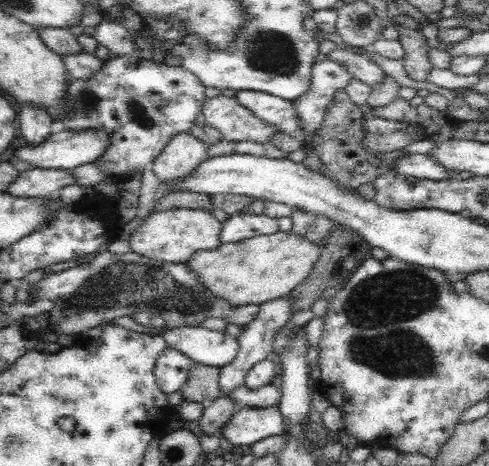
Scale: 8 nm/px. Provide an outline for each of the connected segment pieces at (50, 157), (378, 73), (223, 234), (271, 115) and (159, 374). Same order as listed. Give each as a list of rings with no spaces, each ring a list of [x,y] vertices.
[[[64,130],[58,134],[50,134],[40,146],[24,144],[24,148],[14,152],[13,156],[30,165],[30,168],[54,169],[68,171],[84,164],[94,163],[102,154],[106,154],[106,148],[110,144],[110,137],[106,131],[81,131]]]
[[[336,47],[327,58],[345,66],[352,79],[359,80],[370,87],[381,83],[386,76],[381,67],[365,55],[358,55]]]
[[[246,210],[230,215],[221,223],[220,242],[230,244],[242,242],[256,236],[278,232],[278,219],[262,214],[248,214]]]
[[[246,90],[237,91],[235,96],[240,103],[252,111],[254,117],[268,122],[268,124],[276,125],[283,133],[308,145],[309,139],[306,138],[304,129],[300,127],[300,122],[294,115],[290,100],[281,99],[264,92]]]
[[[167,347],[160,354],[154,366],[154,376],[158,388],[166,394],[181,390],[181,386],[186,382],[192,363],[194,363],[192,358]]]

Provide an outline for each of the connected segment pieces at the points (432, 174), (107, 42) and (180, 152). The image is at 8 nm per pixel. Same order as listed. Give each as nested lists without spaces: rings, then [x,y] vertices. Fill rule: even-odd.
[[[409,154],[396,159],[392,173],[428,181],[446,180],[456,176],[454,173],[446,171],[432,157],[422,154]]]
[[[102,21],[94,35],[101,49],[108,49],[114,55],[135,54],[134,41],[122,23]]]
[[[188,133],[174,136],[164,151],[154,160],[154,174],[160,183],[180,181],[194,173],[208,159],[207,142]]]

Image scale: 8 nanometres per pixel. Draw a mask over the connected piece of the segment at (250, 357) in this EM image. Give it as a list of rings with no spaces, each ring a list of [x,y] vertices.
[[[288,295],[282,298],[259,304],[260,310],[255,319],[250,321],[241,330],[240,335],[237,337],[239,346],[238,354],[226,366],[220,367],[219,374],[219,387],[222,389],[223,394],[232,392],[236,386],[245,384],[245,376],[252,366],[256,366],[258,362],[266,360],[274,350],[274,338],[278,334],[278,330],[282,330],[286,326],[286,322],[292,318],[292,301]]]

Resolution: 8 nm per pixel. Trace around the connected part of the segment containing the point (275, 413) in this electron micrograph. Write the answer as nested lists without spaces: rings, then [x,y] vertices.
[[[278,406],[242,407],[225,422],[222,438],[232,446],[251,446],[256,441],[284,432],[284,421]]]

